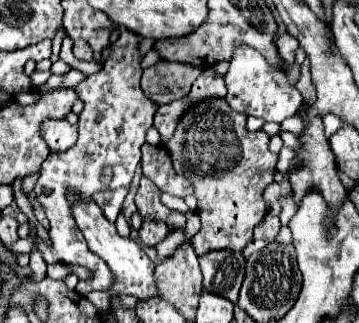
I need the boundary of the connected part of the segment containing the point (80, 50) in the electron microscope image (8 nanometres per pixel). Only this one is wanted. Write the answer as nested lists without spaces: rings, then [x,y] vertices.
[[[75,40],[75,44],[73,44],[73,54],[75,54],[75,58],[79,58],[79,60],[93,60],[93,48],[91,48],[87,42],[81,42],[81,40]]]

